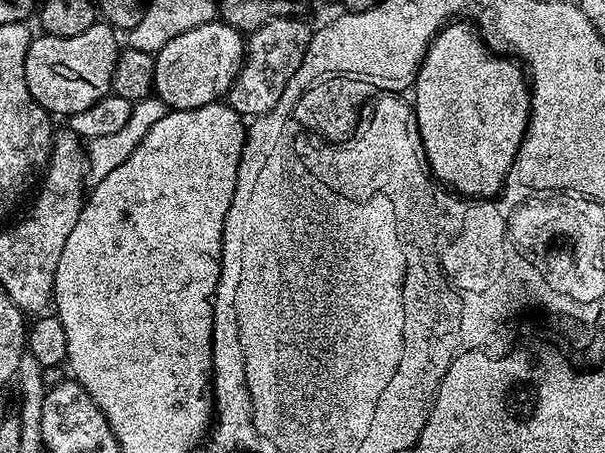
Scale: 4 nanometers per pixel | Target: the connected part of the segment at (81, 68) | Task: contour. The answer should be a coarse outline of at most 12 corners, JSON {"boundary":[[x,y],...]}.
{"boundary":[[108,22],[42,33],[25,61],[29,95],[50,115],[110,93],[119,45]]}

